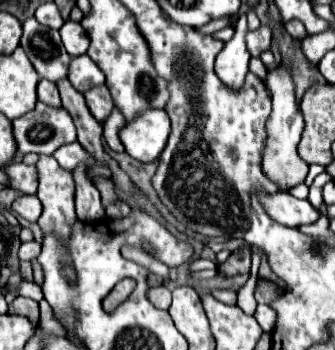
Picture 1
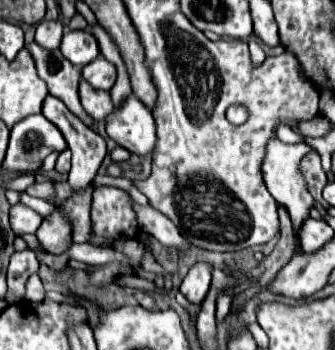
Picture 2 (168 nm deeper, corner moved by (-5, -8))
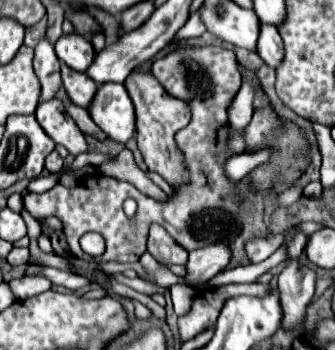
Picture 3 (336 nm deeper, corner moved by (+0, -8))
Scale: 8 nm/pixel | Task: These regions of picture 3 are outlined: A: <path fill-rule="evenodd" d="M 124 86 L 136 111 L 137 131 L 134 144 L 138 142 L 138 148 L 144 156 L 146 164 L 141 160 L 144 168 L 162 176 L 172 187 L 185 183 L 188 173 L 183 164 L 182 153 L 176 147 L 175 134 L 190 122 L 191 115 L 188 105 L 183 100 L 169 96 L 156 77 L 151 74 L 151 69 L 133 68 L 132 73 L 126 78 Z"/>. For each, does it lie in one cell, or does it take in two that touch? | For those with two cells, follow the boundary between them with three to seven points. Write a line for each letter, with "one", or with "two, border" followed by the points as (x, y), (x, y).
A: one

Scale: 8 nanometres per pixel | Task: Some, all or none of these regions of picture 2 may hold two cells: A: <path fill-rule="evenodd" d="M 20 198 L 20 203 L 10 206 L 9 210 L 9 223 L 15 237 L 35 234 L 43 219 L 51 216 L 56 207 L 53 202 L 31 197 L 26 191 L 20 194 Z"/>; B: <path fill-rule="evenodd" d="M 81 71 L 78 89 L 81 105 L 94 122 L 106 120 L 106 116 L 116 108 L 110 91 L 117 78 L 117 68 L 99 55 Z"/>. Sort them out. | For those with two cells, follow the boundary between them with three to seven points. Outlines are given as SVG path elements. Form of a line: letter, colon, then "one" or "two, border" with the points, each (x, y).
A: two, border (20, 203), (22, 202), (34, 209), (44, 218)
B: two, border (82, 76), (95, 88), (109, 91)

